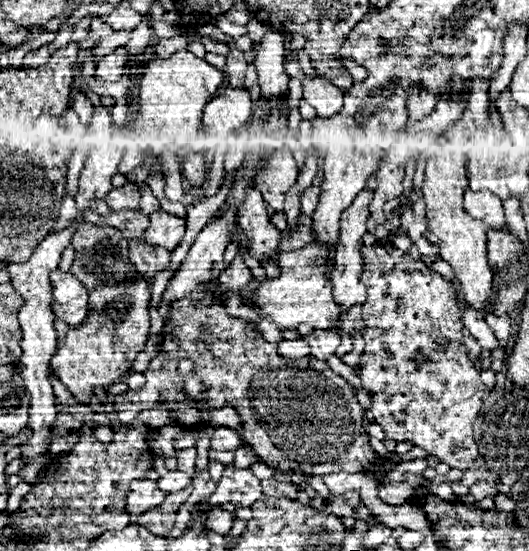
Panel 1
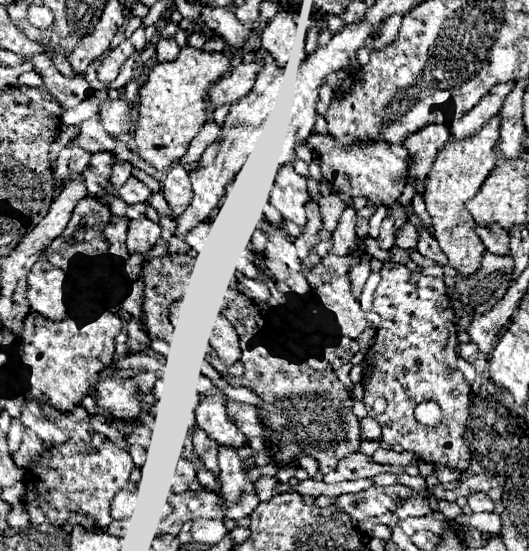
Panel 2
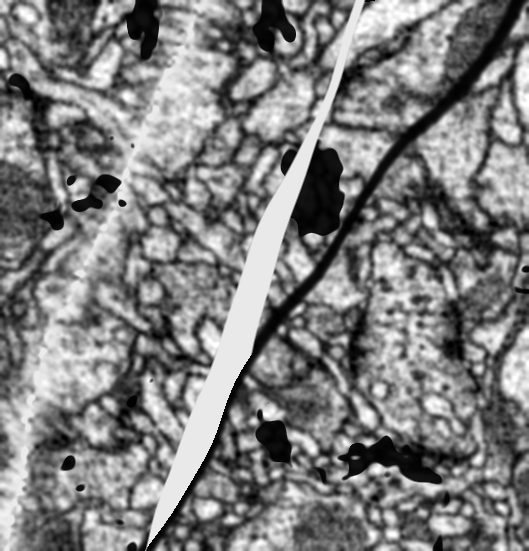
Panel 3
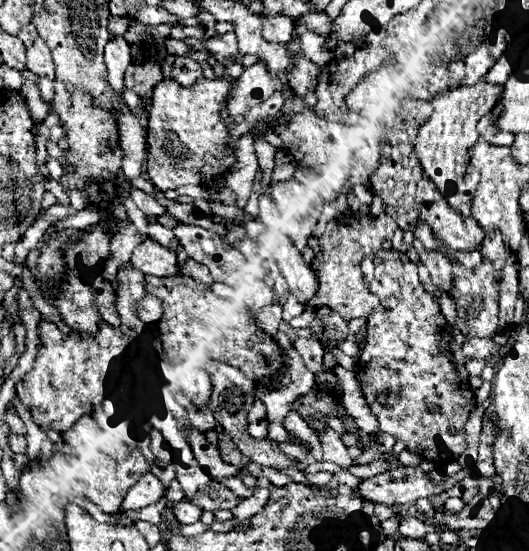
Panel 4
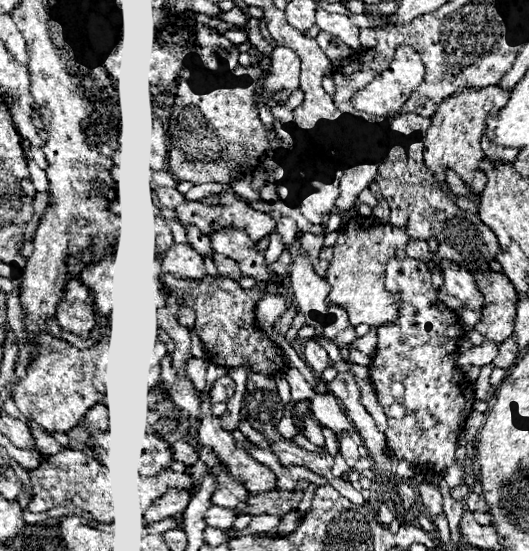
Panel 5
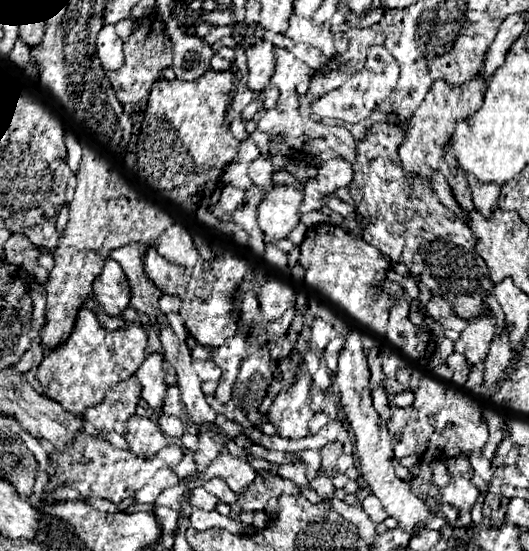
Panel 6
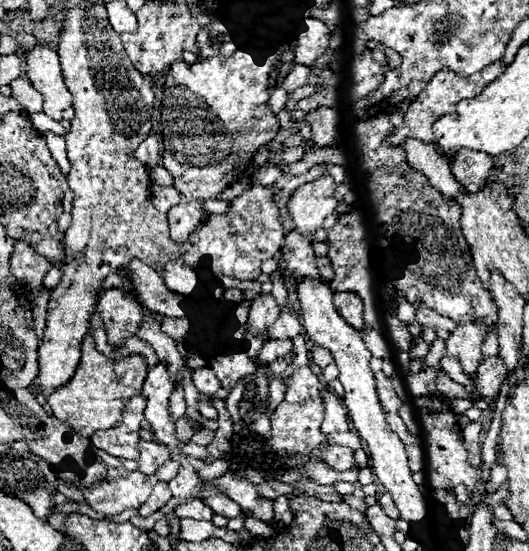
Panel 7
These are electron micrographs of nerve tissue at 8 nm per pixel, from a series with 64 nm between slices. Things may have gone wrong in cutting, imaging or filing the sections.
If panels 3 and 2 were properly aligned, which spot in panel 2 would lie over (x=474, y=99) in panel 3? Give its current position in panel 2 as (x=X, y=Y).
(x=481, y=122)

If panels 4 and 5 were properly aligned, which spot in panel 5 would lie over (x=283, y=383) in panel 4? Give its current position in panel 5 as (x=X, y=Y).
(x=300, y=388)

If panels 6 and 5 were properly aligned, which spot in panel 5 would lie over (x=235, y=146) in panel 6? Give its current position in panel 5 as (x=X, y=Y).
(x=275, y=134)

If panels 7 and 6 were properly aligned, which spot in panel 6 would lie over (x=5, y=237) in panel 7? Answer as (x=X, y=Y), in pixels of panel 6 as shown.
(x=5, y=228)

